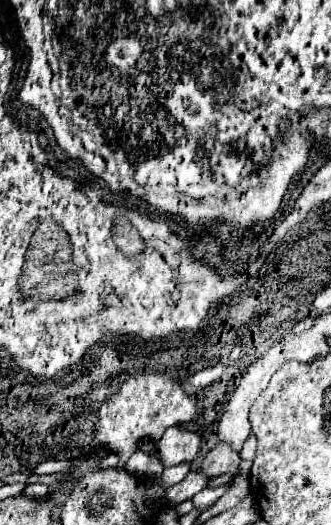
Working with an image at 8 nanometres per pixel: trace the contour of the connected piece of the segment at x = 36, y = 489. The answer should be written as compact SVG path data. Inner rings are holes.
M34 483L26 485L26 488L22 492L21 496L26 498L41 498L49 492L48 486L45 484Z

